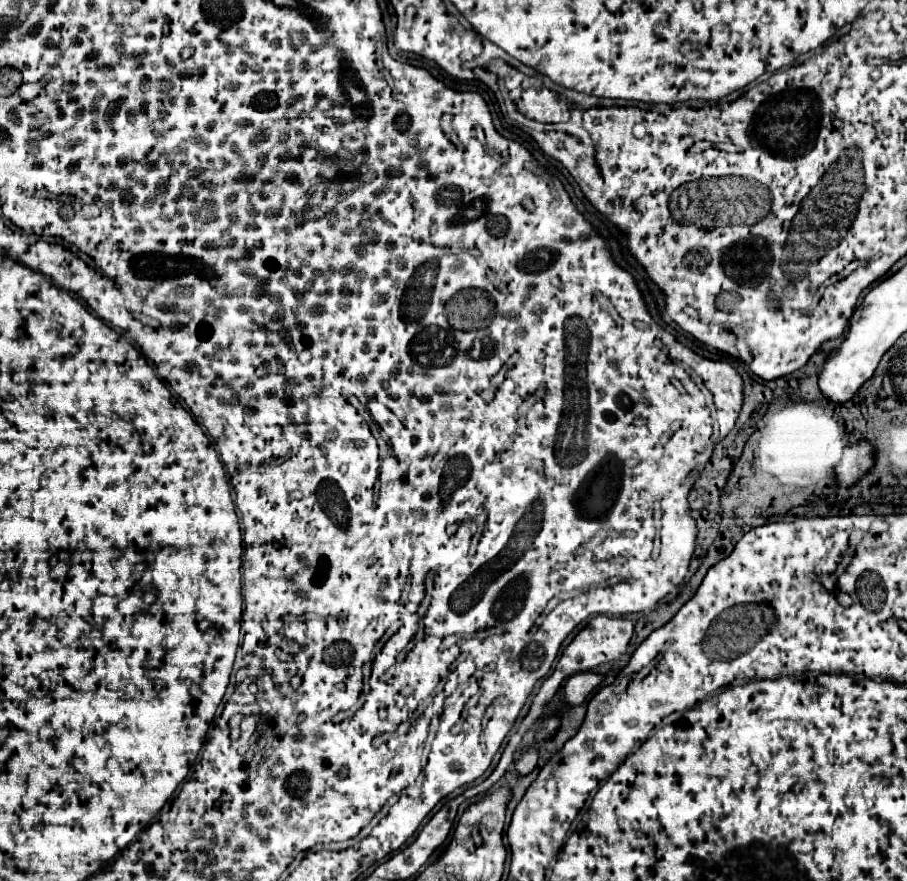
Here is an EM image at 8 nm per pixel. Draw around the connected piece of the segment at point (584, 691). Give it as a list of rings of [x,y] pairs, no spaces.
[[[576,673],[566,681],[566,701],[570,705],[580,705],[598,685],[602,677],[596,673]]]

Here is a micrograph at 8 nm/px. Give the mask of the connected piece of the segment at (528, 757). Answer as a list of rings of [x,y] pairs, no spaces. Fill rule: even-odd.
[[[530,749],[530,751],[522,753],[522,757],[518,759],[518,765],[516,765],[518,775],[528,775],[528,773],[530,773],[530,771],[536,767],[536,761],[538,761],[536,749]]]

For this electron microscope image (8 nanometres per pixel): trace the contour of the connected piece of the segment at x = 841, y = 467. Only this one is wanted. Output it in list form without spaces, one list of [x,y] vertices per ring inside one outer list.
[[[858,443],[844,449],[844,459],[836,465],[838,479],[844,485],[854,485],[872,467],[874,449],[870,443]]]

